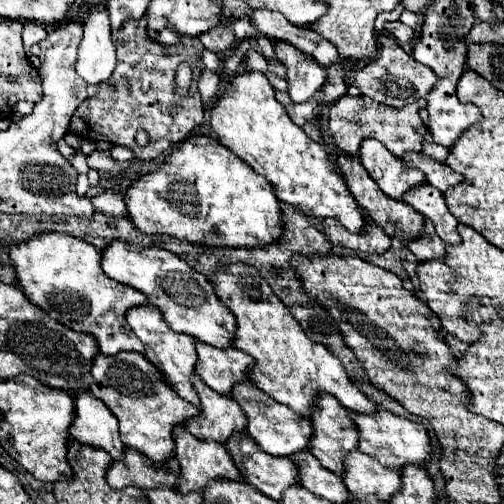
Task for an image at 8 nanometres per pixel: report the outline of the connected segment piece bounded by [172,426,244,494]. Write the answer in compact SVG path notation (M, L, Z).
M176 426L172 430L172 436L174 436L174 458L180 462L180 476L176 480L176 488L182 494L202 492L210 480L218 480L218 478L244 482L242 474L230 460L230 454L226 452L224 444L214 444L214 440L198 440L196 436L190 436L190 432L186 432L184 426Z

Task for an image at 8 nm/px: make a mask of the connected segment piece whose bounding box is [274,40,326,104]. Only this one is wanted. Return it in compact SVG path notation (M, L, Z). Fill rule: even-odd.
M274 40L274 56L286 66L288 96L292 102L306 102L324 84L326 70L318 66L314 58L300 54L298 48L294 48L292 44Z

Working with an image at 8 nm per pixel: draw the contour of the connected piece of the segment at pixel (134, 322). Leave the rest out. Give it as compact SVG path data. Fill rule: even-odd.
M148 304L130 308L126 312L126 322L134 330L134 334L142 340L146 360L150 360L150 364L160 368L160 372L166 376L166 380L172 384L172 388L178 392L178 396L182 396L190 404L198 406L198 394L194 392L194 386L192 386L192 382L198 378L194 372L194 364L198 360L198 354L194 348L194 338L170 330L170 326L162 320L162 316L158 316L158 310Z

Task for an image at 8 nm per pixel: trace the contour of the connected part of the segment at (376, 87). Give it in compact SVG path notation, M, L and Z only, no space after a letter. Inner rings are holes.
M378 36L378 56L374 58L372 66L364 66L362 70L356 70L348 82L352 86L356 86L364 96L372 98L374 102L380 102L380 104L388 104L388 106L394 106L394 108L404 108L408 106L410 102L418 100L418 98L424 98L430 88L434 86L434 80L438 80L434 76L434 72L430 72L430 68L426 68L424 64L418 64L408 52L404 52L404 48L398 46L398 42L392 38L392 36ZM380 68L386 70L386 76L376 80Z

